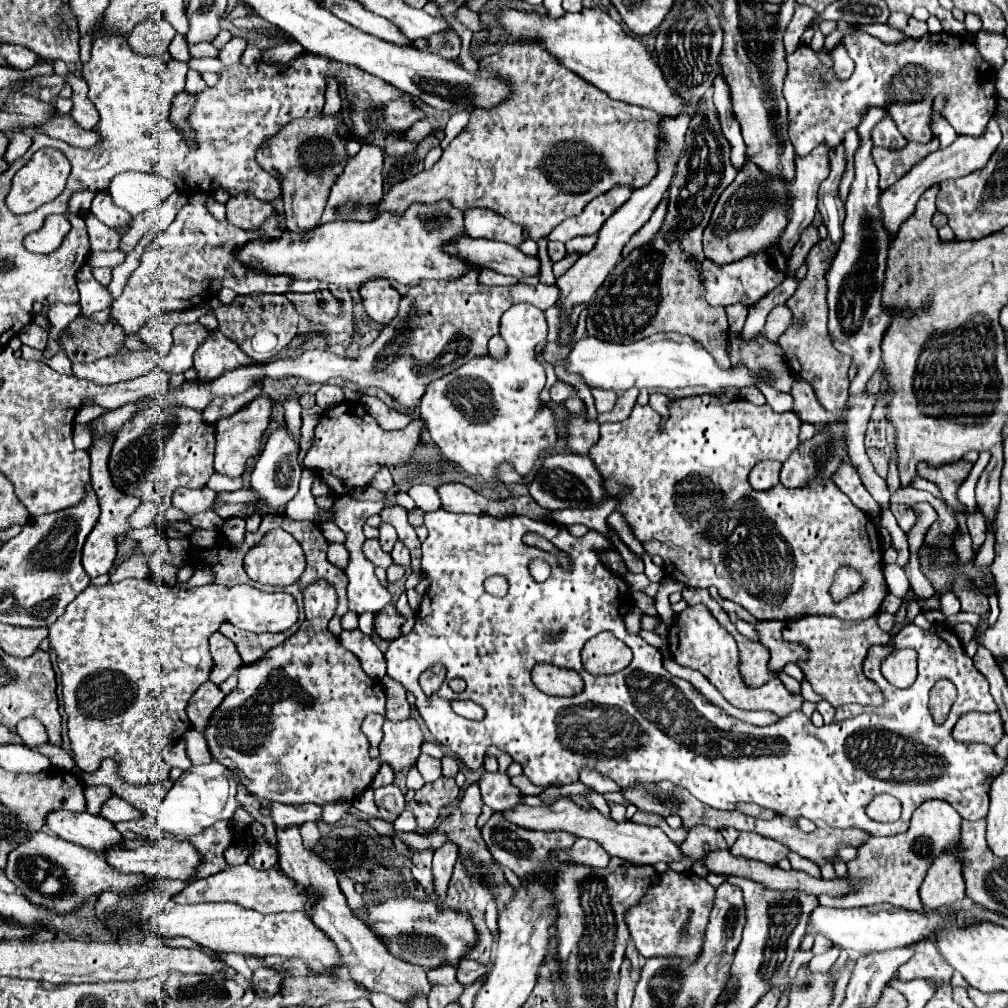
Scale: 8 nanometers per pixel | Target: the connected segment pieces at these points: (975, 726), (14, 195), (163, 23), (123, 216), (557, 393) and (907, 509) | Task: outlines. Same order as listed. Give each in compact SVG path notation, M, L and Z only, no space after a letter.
M968 712L956 722L952 730L952 738L958 742L964 742L964 744L982 742L988 746L996 746L1002 734L1004 734L1004 728L998 712L992 712L992 714Z
M42 148L42 150L38 150L30 158L30 162L16 172L16 176L12 180L10 194L6 198L6 206L14 214L28 214L28 212L40 208L42 204L54 200L58 196L58 192L64 190L68 174L70 174L70 166L68 166L68 160L64 158L64 154L60 154L60 150L56 150L56 148Z
M142 20L132 34L128 36L128 42L134 52L146 54L146 56L160 56L168 54L168 46L174 38L176 30L170 26L168 20Z
M98 192L98 194L96 194L96 198L92 200L90 212L96 214L98 220L102 220L104 224L108 224L108 226L112 226L112 228L128 226L130 220L132 220L124 210L120 210L120 208L112 202L112 198L110 198L108 192Z
M556 380L556 384L550 390L552 402L564 402L570 396L576 396L576 388L570 386L570 384L566 384L566 382L562 382L562 380Z
M892 504L892 512L898 520L898 526L904 530L904 532L910 532L912 526L916 524L918 516L916 516L916 510L912 506L906 506L906 504Z

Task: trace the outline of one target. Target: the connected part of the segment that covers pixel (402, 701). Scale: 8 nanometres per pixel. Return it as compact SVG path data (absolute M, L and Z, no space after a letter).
M384 678L384 688L386 688L386 696L388 696L388 704L386 704L386 718L390 720L404 720L410 716L410 704L406 698L406 692L400 688L400 684L396 684L390 678Z

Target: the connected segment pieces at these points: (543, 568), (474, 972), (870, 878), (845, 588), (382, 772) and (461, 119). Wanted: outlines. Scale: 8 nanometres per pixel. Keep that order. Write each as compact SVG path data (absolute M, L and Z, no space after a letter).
M534 560L532 564L530 564L532 568L530 568L530 572L534 574L534 578L540 582L544 582L548 576L550 576L550 566L544 562L544 560Z
M462 958L460 964L458 964L458 982L462 986L468 986L474 980L478 980L480 976L484 976L486 972L488 972L488 966L478 964L474 960L468 960L468 958Z
M928 800L924 802L910 820L910 828L906 832L894 836L872 836L866 844L858 848L858 858L848 862L848 876L856 887L846 896L833 898L823 895L818 898L819 905L835 908L860 908L888 902L892 906L916 910L926 914L924 904L920 902L918 890L932 858L938 856L940 850L952 846L960 838L960 816L948 802L944 800Z
M843 566L838 569L838 574L836 574L836 580L832 584L832 598L834 600L842 600L846 594L852 594L860 588L862 584L862 576L854 570L850 570L849 566Z
M383 764L376 776L376 780L372 782L372 788L380 788L380 786L386 786L394 781L395 774L387 764Z
M460 110L460 112L454 112L454 114L450 116L450 120L448 120L448 124L446 124L446 138L440 142L440 148L442 148L442 150L450 144L450 140L452 140L460 130L464 130L464 126L468 124L468 118L470 118L470 110Z

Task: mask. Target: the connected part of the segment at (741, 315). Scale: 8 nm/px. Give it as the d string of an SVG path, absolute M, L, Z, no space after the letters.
M736 304L736 306L728 306L726 308L726 316L728 316L728 324L730 324L730 332L740 332L746 320L748 308L744 304Z

